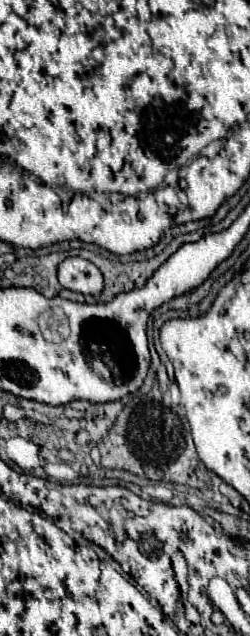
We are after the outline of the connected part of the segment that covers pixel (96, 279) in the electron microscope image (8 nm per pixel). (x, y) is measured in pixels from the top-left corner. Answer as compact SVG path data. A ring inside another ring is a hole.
M66 258L58 266L58 280L64 288L80 294L100 294L104 288L102 272L84 258Z

